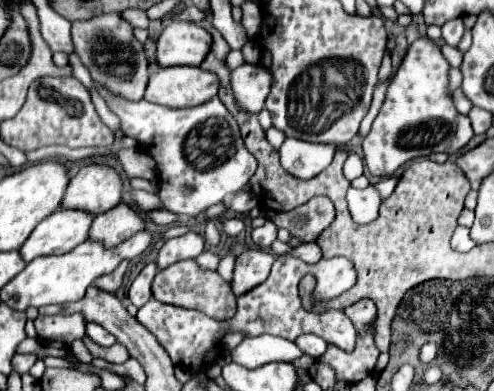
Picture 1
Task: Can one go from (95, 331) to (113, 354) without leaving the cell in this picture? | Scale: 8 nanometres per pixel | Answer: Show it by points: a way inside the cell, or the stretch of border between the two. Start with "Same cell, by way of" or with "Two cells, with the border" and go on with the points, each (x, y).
Two cells, with the border (85, 335), (88, 335), (94, 342), (96, 342), (96, 344), (99, 344), (103, 347), (110, 347), (116, 344)

